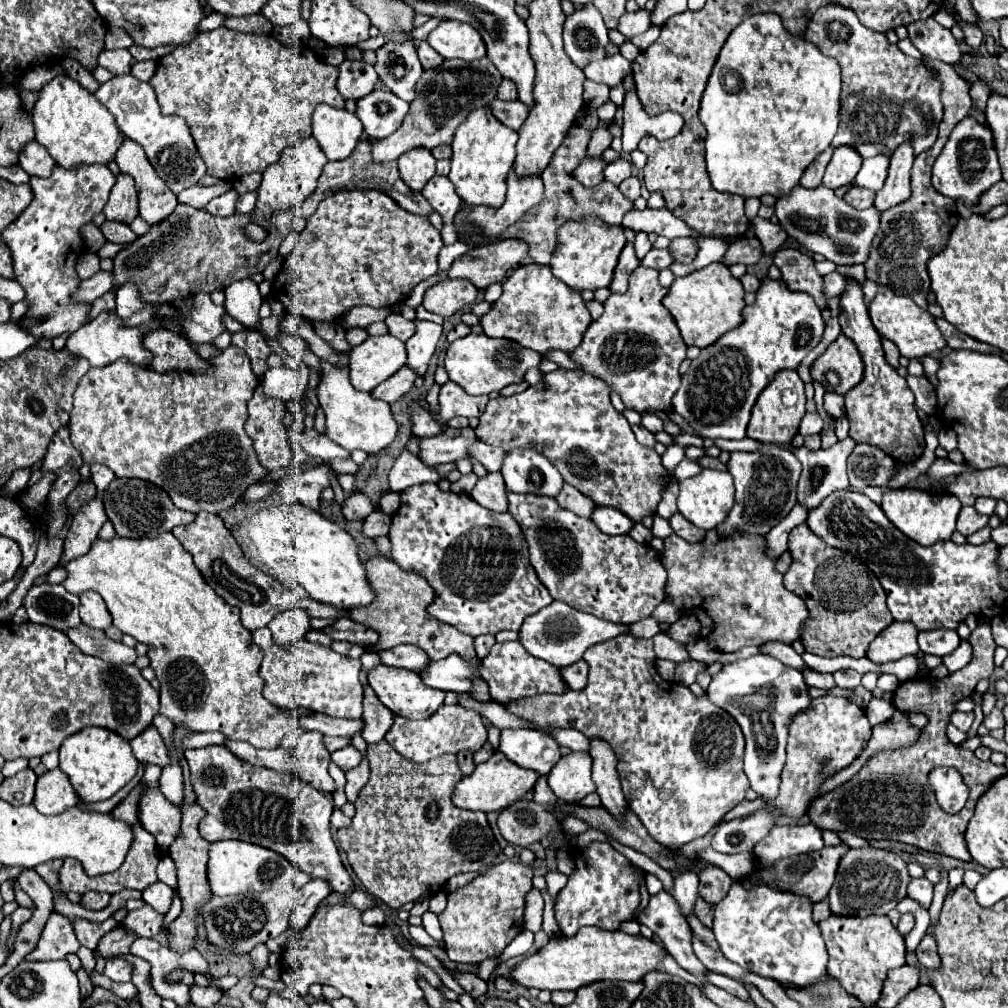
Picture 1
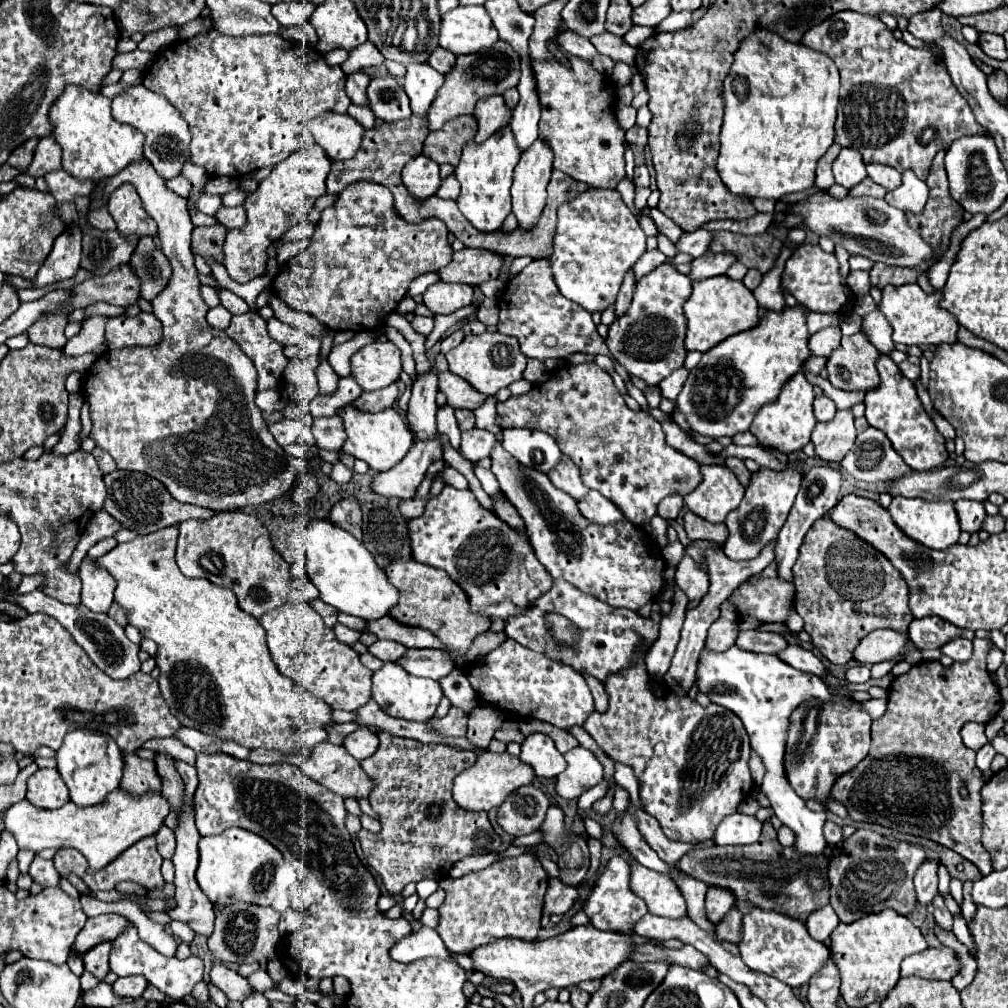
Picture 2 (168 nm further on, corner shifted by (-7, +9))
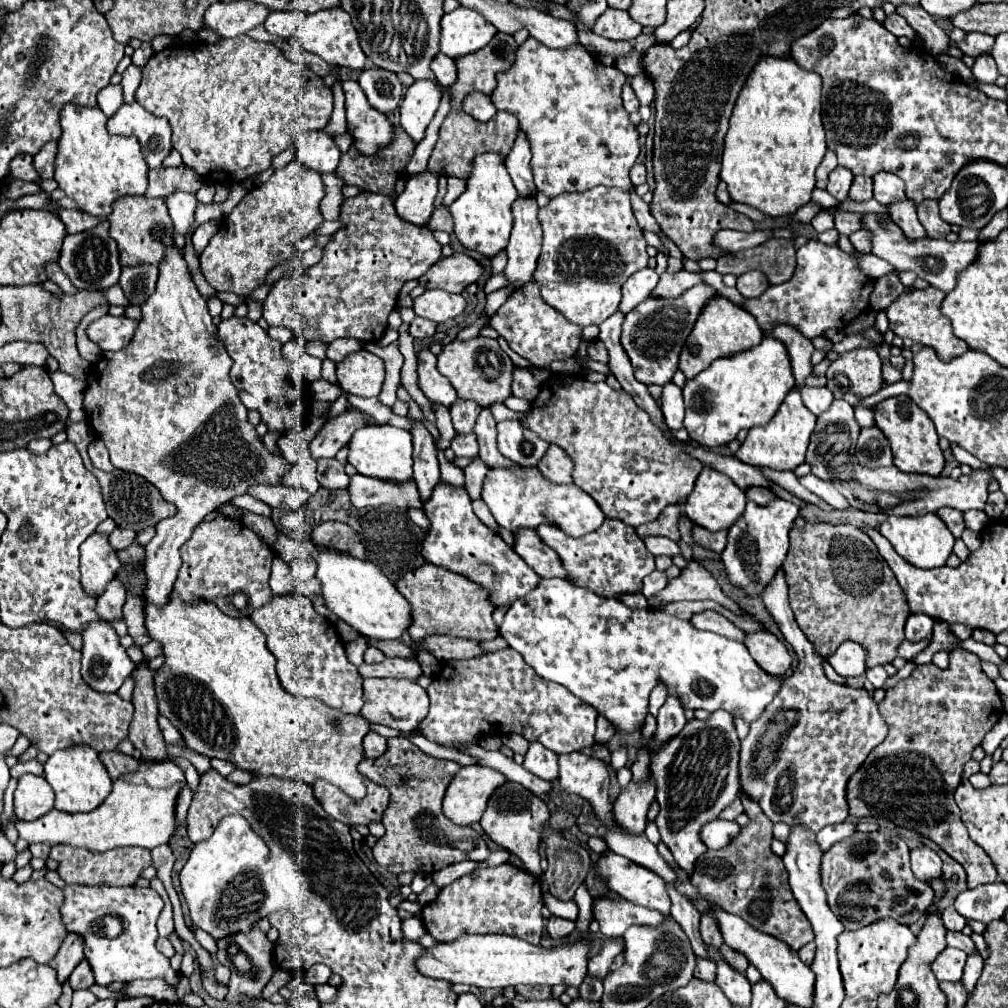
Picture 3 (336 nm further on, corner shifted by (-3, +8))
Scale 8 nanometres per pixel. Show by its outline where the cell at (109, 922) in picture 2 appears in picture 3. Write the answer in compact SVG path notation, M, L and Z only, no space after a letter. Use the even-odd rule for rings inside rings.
M67 935L59 953L55 955L55 959L49 963L55 971L57 971L57 977L59 981L63 983L71 971L79 965L79 961L83 959L83 939L79 939L79 935Z

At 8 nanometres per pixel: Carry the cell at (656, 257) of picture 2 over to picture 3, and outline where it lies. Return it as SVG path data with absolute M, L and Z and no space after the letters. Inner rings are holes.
M645 267L645 269L637 271L635 275L631 275L623 283L623 301L621 301L619 309L623 313L631 311L635 305L639 305L643 299L647 299L647 295L651 295L657 281L659 281L659 275L651 267Z

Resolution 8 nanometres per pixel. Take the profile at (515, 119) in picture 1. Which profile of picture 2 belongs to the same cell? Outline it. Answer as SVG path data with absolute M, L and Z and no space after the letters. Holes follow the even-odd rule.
M487 96L477 102L473 116L477 118L479 124L479 132L475 138L487 138L509 122L511 110L507 110L501 96Z

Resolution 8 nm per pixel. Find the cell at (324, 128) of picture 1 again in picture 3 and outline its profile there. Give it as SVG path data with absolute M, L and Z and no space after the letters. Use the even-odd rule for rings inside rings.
M307 131L295 139L297 159L319 173L333 173L341 159L341 149L335 143L335 135L327 131Z

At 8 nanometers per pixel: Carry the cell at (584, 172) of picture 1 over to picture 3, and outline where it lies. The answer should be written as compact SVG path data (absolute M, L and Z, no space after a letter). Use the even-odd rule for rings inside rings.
M527 37L527 41L517 49L513 67L505 73L499 73L491 99L497 109L505 109L517 115L521 129L529 135L533 153L531 169L535 185L541 193L555 197L565 191L587 191L597 185L619 187L623 191L631 189L629 169L639 155L639 135L621 103L623 83L625 75L617 67L607 67L595 61L595 57L589 57L583 45L551 49L531 37Z

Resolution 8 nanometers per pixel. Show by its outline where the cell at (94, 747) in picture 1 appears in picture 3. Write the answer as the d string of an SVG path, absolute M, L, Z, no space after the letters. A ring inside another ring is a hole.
M73 745L73 747L59 749L47 759L43 767L45 767L43 777L51 783L55 791L55 809L59 811L67 811L67 813L93 811L111 793L113 781L107 775L107 769L103 767L103 763L99 763L99 753L93 747Z

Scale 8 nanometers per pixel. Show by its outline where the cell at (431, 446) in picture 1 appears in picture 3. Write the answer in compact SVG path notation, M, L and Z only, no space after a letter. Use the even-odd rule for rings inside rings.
M355 473L349 483L349 493L351 503L357 509L379 505L395 505L401 509L422 508L415 479L407 479L407 483L383 483L383 479L371 479Z

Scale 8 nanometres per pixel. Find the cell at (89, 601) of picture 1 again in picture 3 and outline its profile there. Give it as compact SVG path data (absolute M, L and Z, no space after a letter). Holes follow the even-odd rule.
M93 533L81 545L81 585L83 591L97 599L107 589L107 583L115 577L119 569L119 561L115 557L115 549L109 545L107 535Z

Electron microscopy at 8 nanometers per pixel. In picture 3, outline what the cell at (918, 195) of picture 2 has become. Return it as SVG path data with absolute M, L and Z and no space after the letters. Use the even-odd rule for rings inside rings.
M901 199L899 203L889 203L887 207L889 207L889 217L905 231L905 235L911 241L925 237L925 229L917 219L915 203L911 203L909 199Z

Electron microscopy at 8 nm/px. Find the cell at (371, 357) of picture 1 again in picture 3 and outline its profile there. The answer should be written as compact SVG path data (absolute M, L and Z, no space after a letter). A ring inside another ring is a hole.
M367 349L347 355L337 365L337 381L345 393L359 397L377 397L385 379L385 363Z

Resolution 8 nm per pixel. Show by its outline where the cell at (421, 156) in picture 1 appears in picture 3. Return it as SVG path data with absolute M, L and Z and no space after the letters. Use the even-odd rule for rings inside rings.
M423 171L419 175L411 175L405 183L405 191L395 199L395 211L401 219L425 225L433 211L433 201L437 197L437 175L431 171Z

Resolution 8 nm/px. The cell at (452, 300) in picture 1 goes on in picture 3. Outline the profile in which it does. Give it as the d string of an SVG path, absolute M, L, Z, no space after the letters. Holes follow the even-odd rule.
M427 289L421 297L415 299L413 309L419 317L425 317L435 323L443 323L443 321L453 319L463 313L465 299L463 299L463 295L455 295L449 291Z

